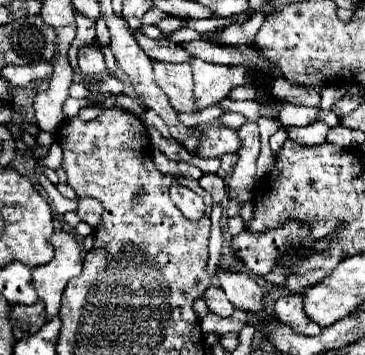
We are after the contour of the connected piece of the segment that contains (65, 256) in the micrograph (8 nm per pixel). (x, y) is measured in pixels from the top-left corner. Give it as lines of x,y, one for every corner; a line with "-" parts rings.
55,231
51,243
55,247
55,257
47,265
33,267
33,283
39,299
43,299
45,303
47,321
51,321
59,313
65,285
69,283
69,279
81,273
83,265
81,245
71,233

